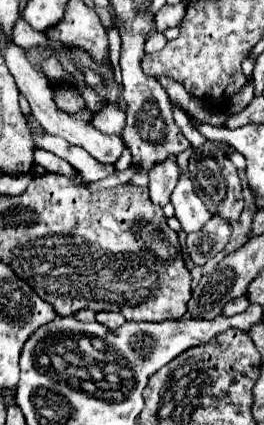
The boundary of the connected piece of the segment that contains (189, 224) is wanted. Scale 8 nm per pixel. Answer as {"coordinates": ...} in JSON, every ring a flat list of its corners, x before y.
{"coordinates":[[188,173,180,177,170,203,174,205,174,215,180,221,182,229,186,233,198,231,212,215,206,211,204,203,200,201,200,197,194,193,192,189,192,181,188,179]]}

